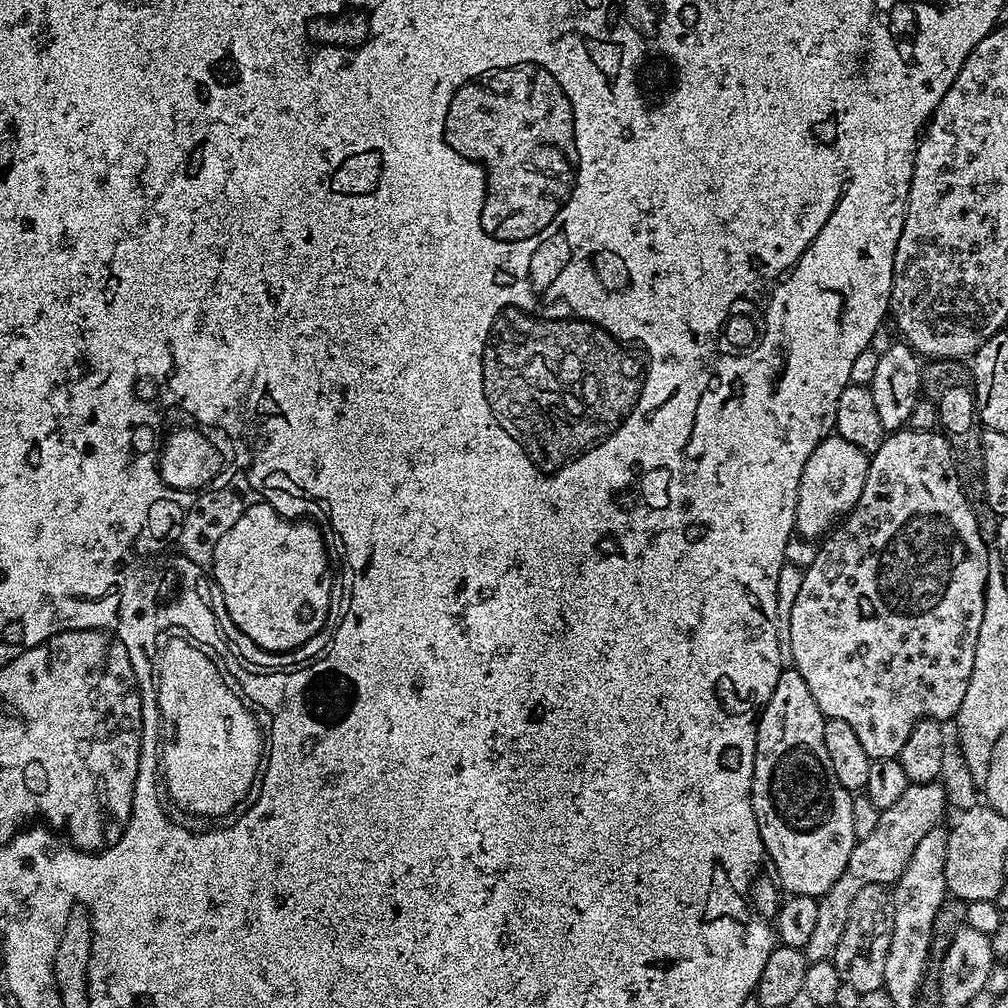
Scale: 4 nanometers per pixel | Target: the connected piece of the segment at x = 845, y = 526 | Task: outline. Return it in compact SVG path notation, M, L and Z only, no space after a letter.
M913 430L893 431L885 439L883 446L871 457L866 474L866 486L862 490L860 503L848 513L846 519L823 541L824 549L812 560L812 565L804 572L802 590L792 607L790 622L790 642L787 651L792 651L791 663L806 678L814 700L829 720L842 718L842 722L854 726L858 740L873 760L899 757L900 751L910 738L920 720L930 718L939 722L951 721L966 698L970 674L974 670L974 650L978 646L978 630L982 630L984 613L984 591L990 565L989 545L982 542L978 530L976 512L956 473L956 463L952 461L952 445L949 437L939 436L939 431L919 432Z

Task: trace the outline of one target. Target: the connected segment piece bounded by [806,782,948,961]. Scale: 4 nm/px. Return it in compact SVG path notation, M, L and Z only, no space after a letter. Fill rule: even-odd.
M940 782L931 784L909 783L906 794L894 802L894 806L883 809L878 818L878 826L868 836L857 839L854 850L850 854L850 862L846 862L846 870L830 886L825 896L819 897L817 928L810 937L806 949L809 961L827 960L832 957L838 946L842 934L846 931L846 922L850 919L850 906L854 906L854 898L858 898L860 891L871 884L895 885L900 875L908 868L910 856L914 848L930 830L934 830L941 823L944 807L948 804L948 792Z

